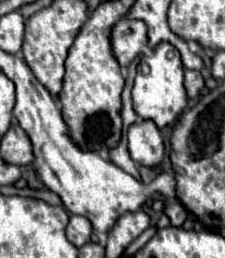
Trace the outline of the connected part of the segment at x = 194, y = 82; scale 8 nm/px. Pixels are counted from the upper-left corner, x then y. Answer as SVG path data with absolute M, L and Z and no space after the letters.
M185 71L185 89L187 95L201 95L201 89L205 87L205 81L199 71Z

